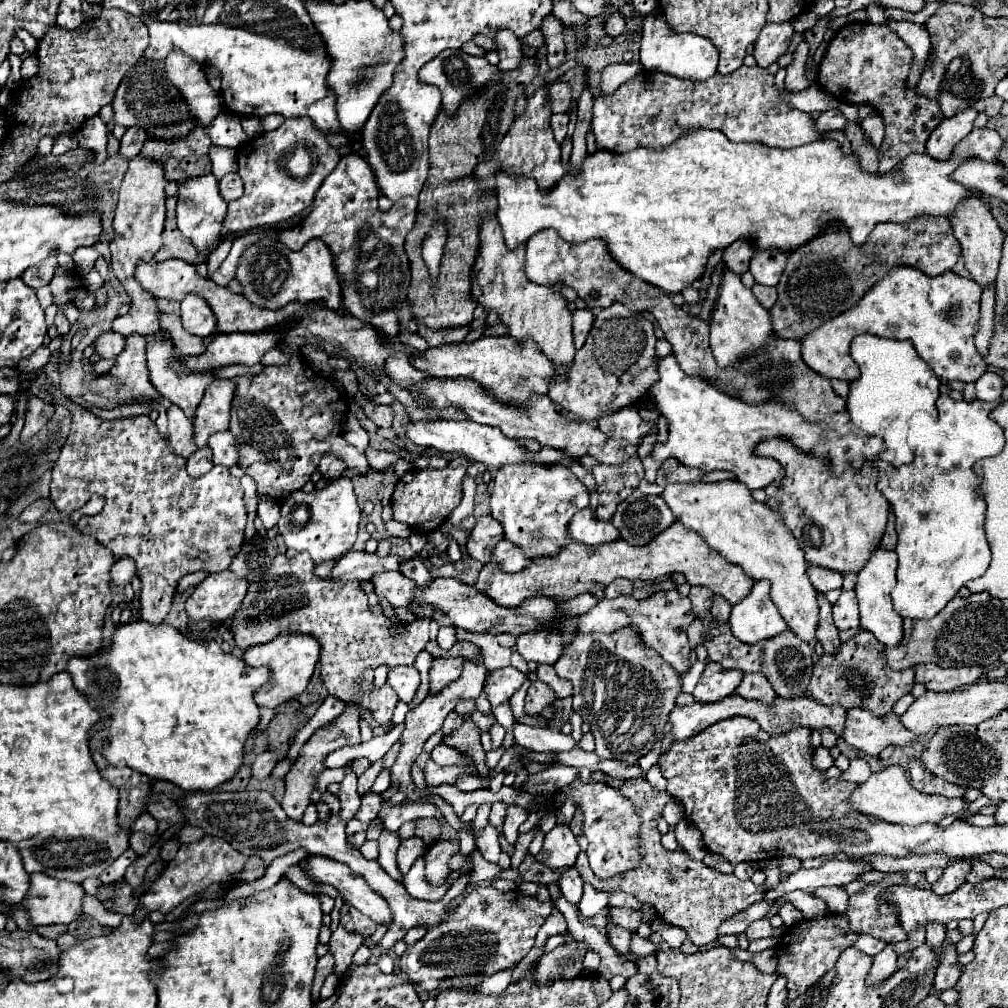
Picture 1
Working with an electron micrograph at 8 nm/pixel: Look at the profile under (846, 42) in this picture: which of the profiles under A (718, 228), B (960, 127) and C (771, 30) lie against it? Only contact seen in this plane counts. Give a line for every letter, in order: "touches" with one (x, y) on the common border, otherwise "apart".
A: touches (900, 162)
B: touches (930, 134)
C: apart

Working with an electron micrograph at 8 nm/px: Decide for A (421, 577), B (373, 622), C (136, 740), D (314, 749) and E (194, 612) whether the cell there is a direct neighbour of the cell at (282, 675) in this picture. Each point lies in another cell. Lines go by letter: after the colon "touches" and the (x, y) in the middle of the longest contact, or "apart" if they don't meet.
A: apart
B: touches (291, 633)
C: touches (261, 685)
D: apart
E: apart

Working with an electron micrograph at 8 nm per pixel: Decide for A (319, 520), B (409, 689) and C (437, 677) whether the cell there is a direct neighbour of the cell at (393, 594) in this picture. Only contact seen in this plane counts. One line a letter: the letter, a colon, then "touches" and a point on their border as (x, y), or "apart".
A: apart
B: apart
C: apart

